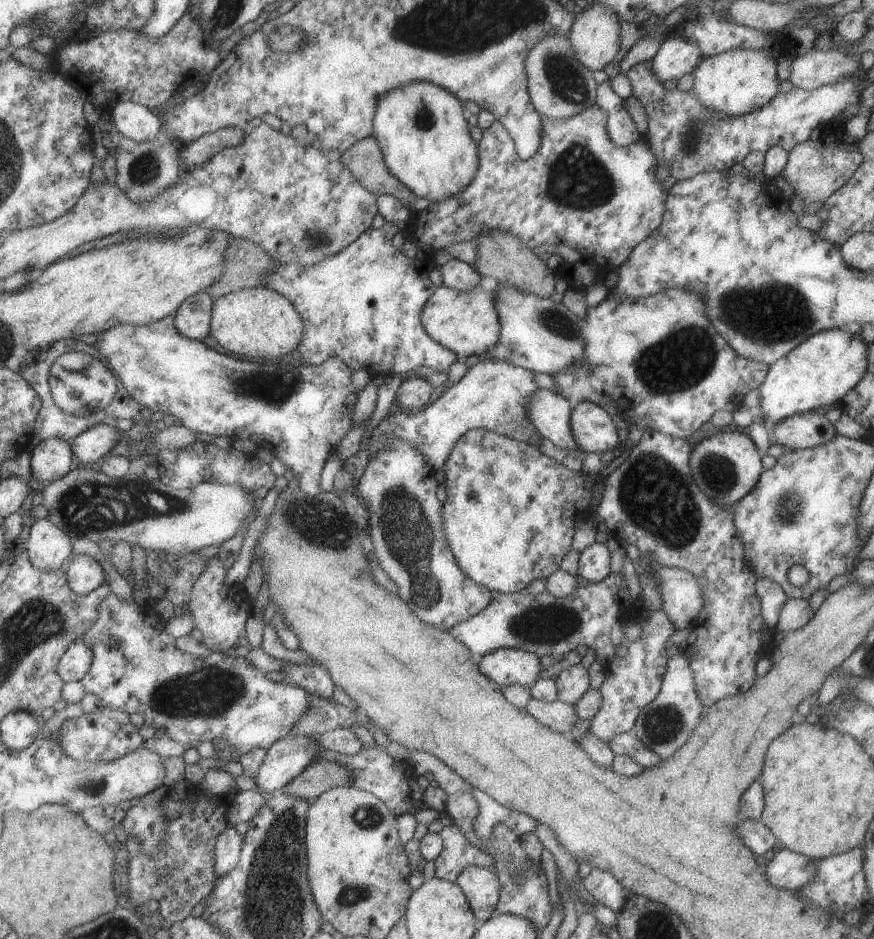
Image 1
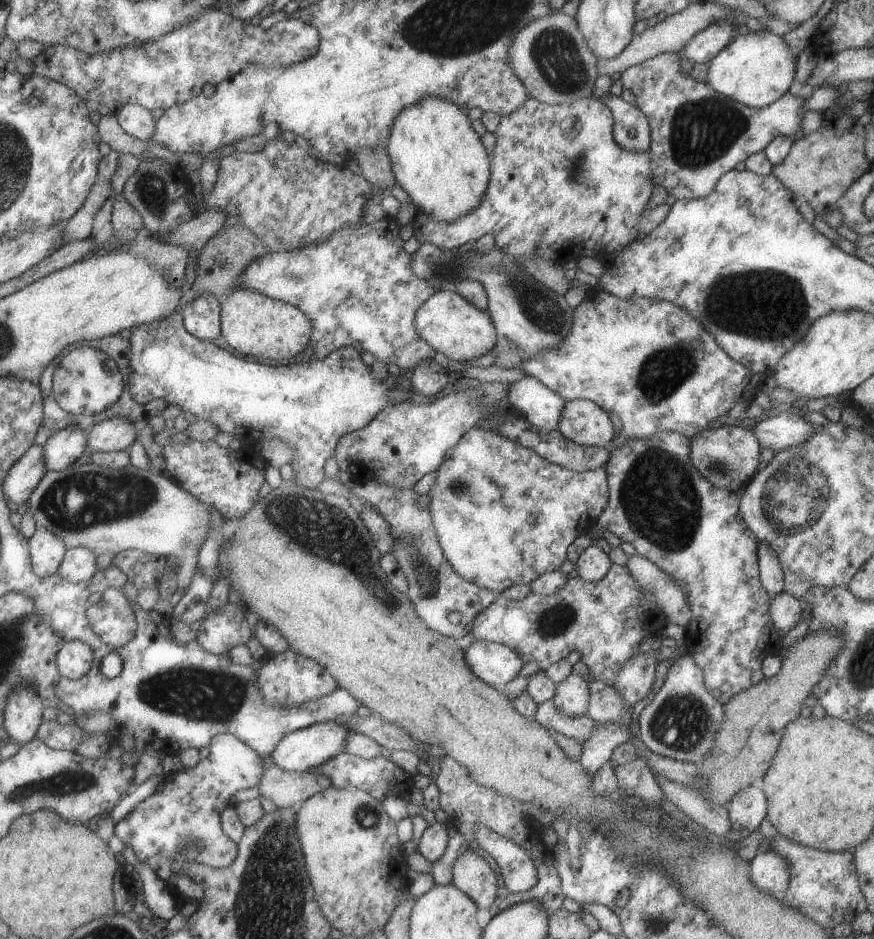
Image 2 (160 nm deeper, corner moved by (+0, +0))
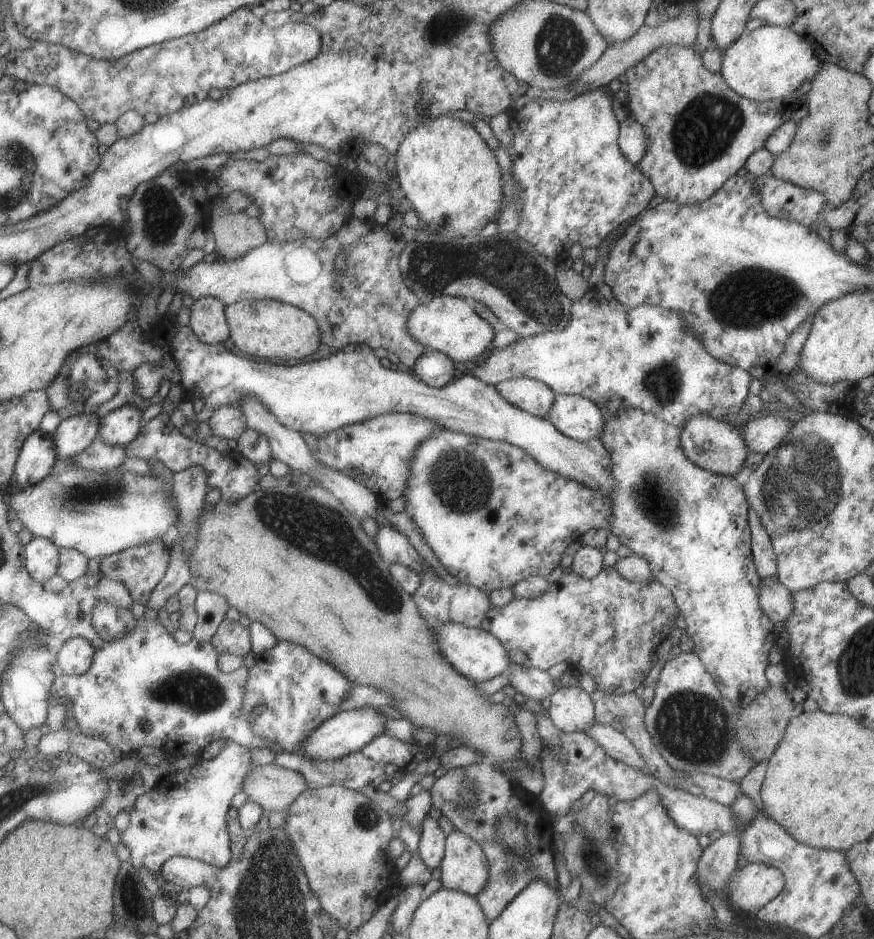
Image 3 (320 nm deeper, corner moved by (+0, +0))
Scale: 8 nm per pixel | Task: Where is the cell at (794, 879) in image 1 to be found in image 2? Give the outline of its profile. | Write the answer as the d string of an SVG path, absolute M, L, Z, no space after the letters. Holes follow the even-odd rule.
M760 848L749 861L749 880L755 888L765 890L771 896L787 888L789 877L788 864L771 850Z

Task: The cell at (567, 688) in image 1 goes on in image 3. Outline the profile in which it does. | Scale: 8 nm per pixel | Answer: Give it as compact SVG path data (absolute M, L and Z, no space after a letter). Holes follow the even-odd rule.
M579 685L558 686L551 696L548 718L563 734L583 731L594 722L594 707L590 694Z

